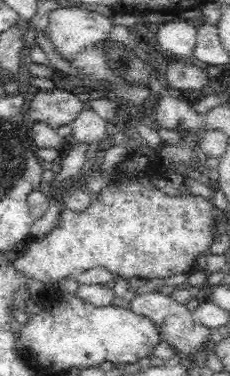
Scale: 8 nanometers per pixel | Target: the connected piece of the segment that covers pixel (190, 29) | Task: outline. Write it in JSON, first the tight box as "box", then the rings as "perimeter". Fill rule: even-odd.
{"box":[157,17,196,58],"perimeter":[[[176,17],[157,25],[157,41],[160,48],[173,58],[193,55],[196,44],[196,27],[193,22]]]}

